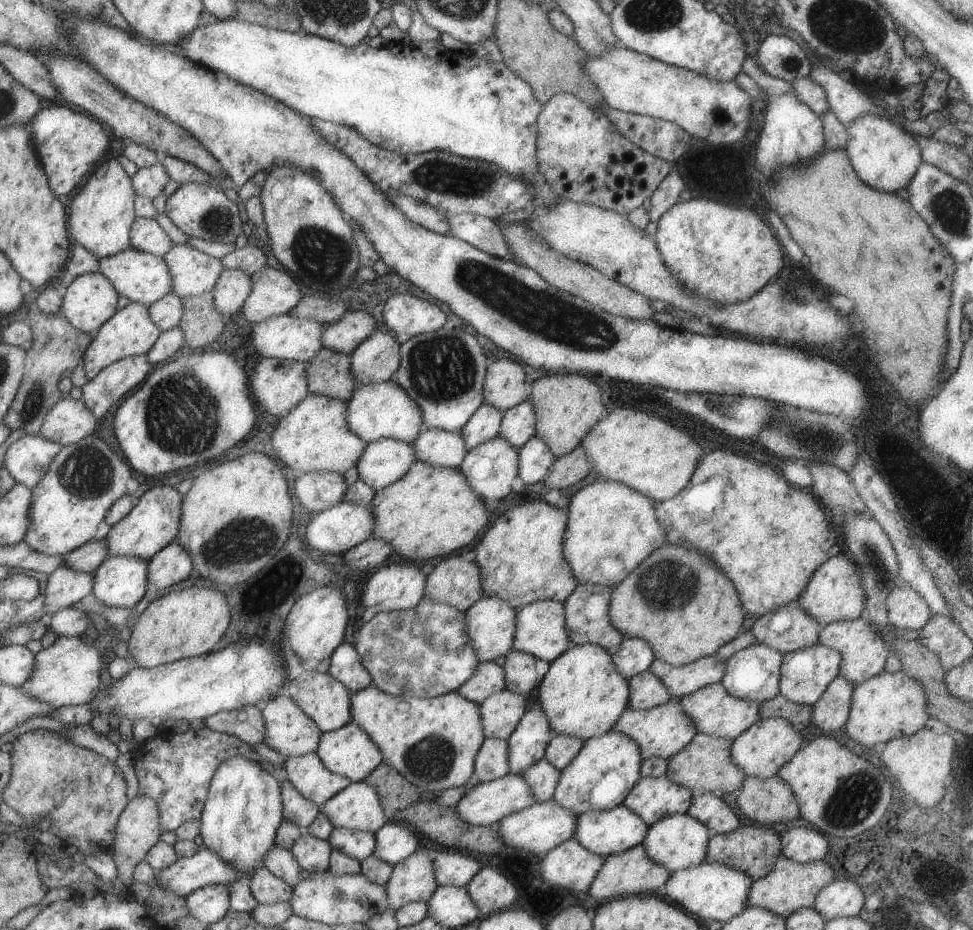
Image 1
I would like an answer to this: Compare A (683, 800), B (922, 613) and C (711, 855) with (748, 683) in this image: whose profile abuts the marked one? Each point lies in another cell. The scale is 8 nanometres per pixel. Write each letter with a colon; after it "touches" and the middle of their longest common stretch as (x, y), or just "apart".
A: apart
B: apart
C: apart

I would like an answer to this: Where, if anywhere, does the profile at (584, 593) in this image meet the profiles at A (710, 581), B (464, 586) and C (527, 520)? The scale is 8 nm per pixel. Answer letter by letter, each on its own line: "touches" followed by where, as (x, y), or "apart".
A: touches (608, 616)
B: apart
C: touches (570, 591)

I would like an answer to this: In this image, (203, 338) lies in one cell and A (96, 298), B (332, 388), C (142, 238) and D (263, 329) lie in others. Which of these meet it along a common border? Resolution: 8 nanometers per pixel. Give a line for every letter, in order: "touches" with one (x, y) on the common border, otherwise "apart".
A: apart
B: apart
C: apart
D: apart

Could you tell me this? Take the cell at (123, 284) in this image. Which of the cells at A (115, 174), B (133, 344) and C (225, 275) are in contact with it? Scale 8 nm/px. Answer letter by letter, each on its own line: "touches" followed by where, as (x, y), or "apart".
A: touches (113, 253)
B: touches (139, 303)
C: apart

